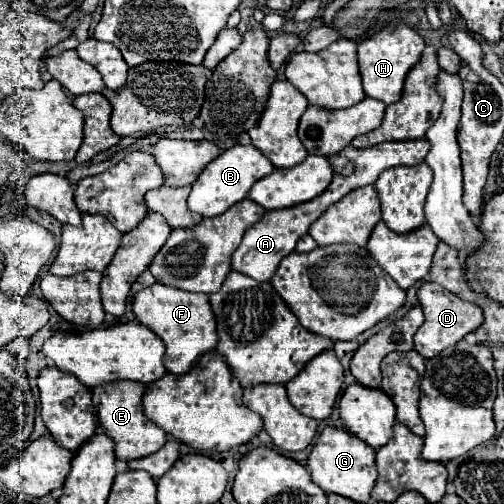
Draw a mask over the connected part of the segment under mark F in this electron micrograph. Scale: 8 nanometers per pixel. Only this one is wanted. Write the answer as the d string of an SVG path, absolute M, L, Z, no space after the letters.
M155 282L153 286L141 290L133 298L133 314L141 324L151 328L165 342L163 364L173 374L185 374L193 368L195 360L217 346L215 316L211 312L209 296L195 292L181 292L179 288L169 288Z

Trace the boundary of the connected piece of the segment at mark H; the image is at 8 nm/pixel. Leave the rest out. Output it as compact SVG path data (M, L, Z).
M405 24L383 26L379 32L369 36L367 40L363 40L359 44L357 56L359 56L359 70L361 70L365 94L369 98L381 100L385 104L397 102L401 98L403 80L405 80L407 72L419 62L423 48L425 48L423 38Z

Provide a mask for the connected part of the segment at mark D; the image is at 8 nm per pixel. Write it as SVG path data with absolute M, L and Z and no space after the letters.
M425 282L419 288L417 298L419 298L419 304L423 306L425 322L415 334L415 350L425 358L433 358L439 352L443 352L445 348L457 344L465 334L477 330L483 322L483 314L481 314L479 306L473 306L473 304L457 298L455 294L449 294L445 288L441 288L433 282Z

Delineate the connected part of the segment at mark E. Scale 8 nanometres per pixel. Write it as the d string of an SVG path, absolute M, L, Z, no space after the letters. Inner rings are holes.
M109 382L109 386L93 388L93 404L97 408L99 426L115 442L117 460L129 462L135 458L149 456L165 444L165 430L149 422L143 414L141 398L145 394L145 384L141 382Z

